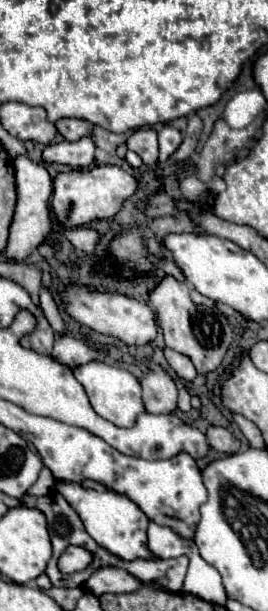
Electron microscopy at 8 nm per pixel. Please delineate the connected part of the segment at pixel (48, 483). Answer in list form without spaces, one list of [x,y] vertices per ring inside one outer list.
[[[43,468],[41,474],[39,474],[39,478],[37,478],[37,482],[29,488],[29,494],[31,496],[45,496],[45,494],[49,494],[55,488],[55,482],[57,480],[53,478],[51,470],[49,468]]]

